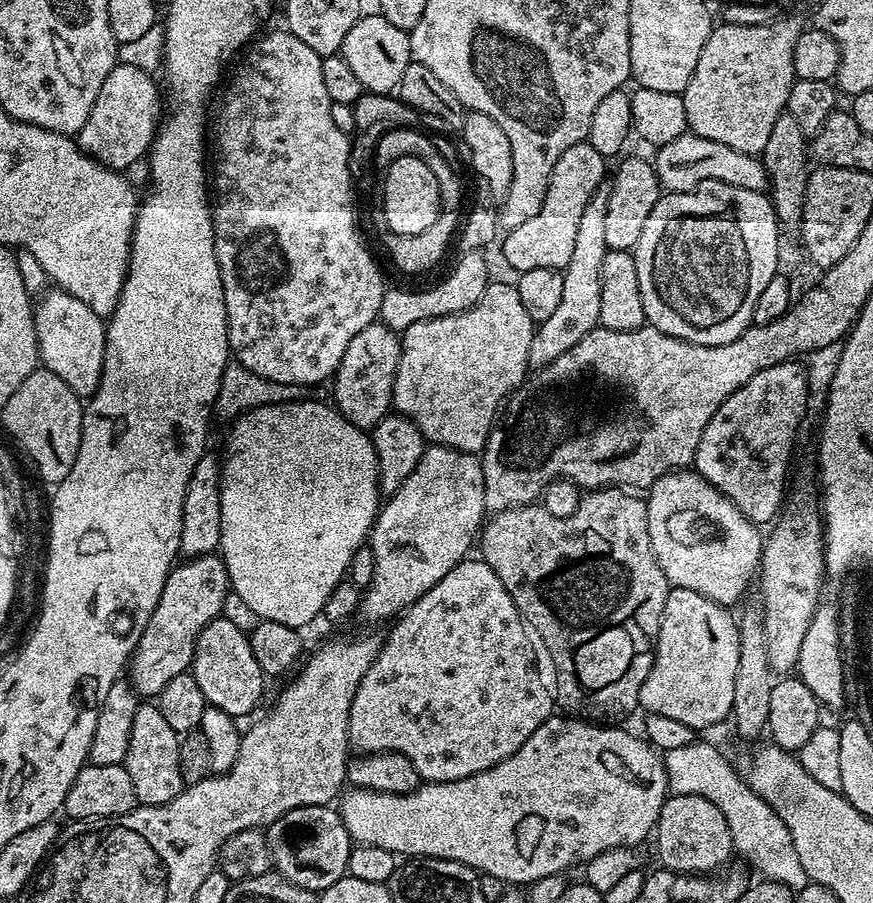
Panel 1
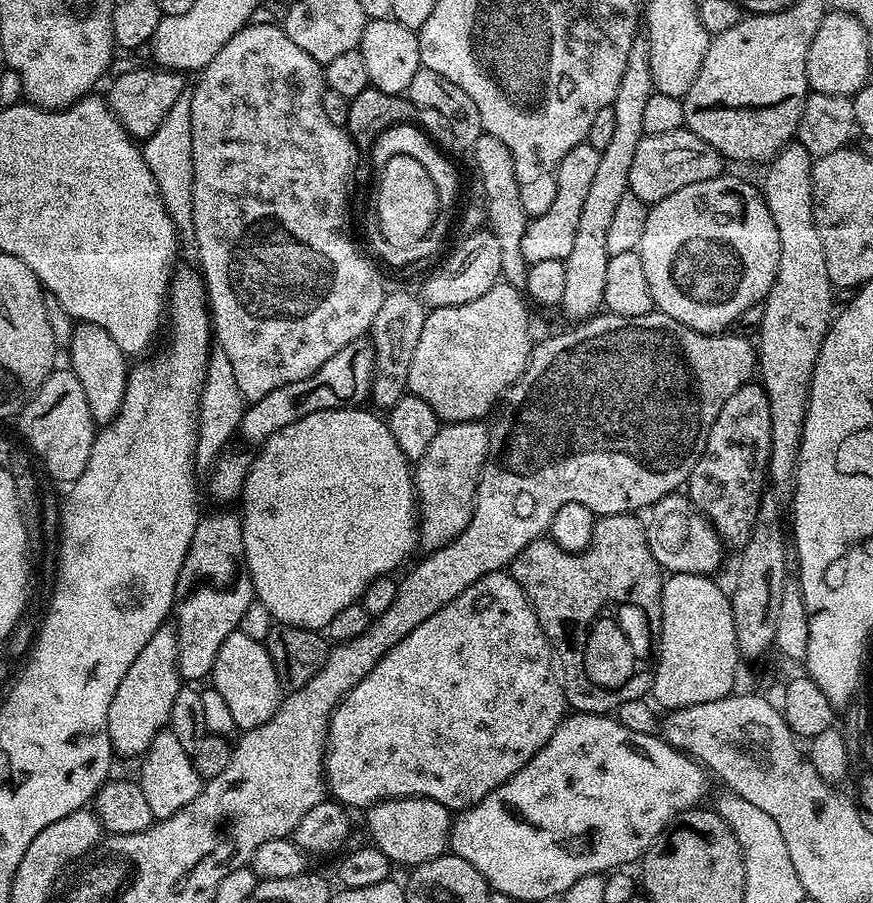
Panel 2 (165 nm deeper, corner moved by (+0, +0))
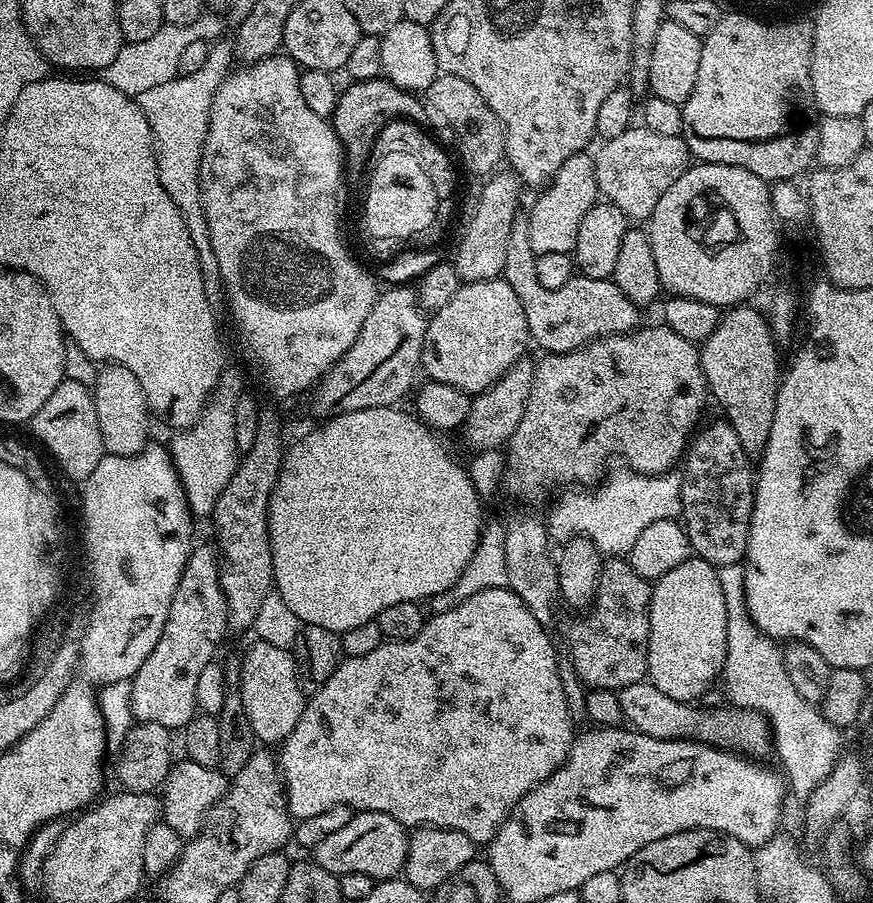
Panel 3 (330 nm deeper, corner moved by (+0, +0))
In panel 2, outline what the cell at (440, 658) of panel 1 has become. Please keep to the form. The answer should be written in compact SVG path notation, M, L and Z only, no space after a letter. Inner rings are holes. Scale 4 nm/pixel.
M507 571L486 574L486 578L478 578L474 586L462 590L462 594L454 598L454 602L442 606L438 614L430 614L430 618L426 618L422 626L414 626L414 630L410 630L410 634L406 634L402 642L394 645L374 666L374 670L370 670L370 674L366 674L366 678L362 678L362 682L350 689L337 704L328 720L328 738L324 749L326 788L339 803L352 810L367 810L380 800L401 800L407 796L430 798L449 810L467 810L482 802L482 798L486 798L490 790L502 786L502 782L518 774L518 770L522 770L522 766L526 766L526 762L530 762L530 758L534 758L534 754L538 754L538 750L542 750L542 746L550 742L554 730L565 715L564 686L554 667L552 645L549 644L522 586L518 586L516 579Z

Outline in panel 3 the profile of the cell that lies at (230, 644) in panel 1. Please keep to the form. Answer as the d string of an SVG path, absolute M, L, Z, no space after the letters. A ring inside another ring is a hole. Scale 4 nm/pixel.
M256 640L248 648L248 653L244 656L244 661L238 664L240 670L239 694L242 698L242 706L246 710L246 718L250 718L250 730L254 730L257 741L264 746L279 746L284 743L284 739L298 726L298 718L302 714L306 703L306 693L300 689L298 674L296 673L296 663L291 651L278 646L270 646L270 642Z

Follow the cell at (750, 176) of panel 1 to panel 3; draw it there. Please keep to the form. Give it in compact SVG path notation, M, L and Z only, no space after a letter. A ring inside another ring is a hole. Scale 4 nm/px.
M633 126L618 134L618 138L610 138L599 146L594 159L600 196L606 198L607 203L618 206L632 222L647 221L654 206L658 206L658 198L662 198L690 167L690 153L683 135L654 134L649 128Z

